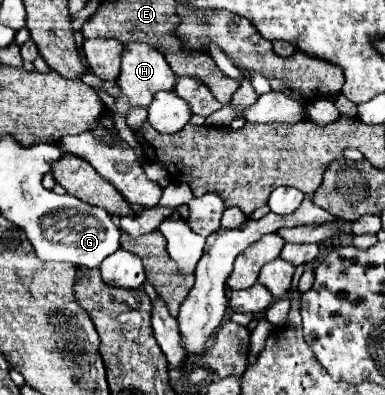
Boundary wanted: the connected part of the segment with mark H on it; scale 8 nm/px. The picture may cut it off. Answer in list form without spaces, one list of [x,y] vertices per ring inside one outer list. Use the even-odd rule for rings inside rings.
[[[130,42],[124,46],[122,72],[116,82],[130,104],[150,106],[158,90],[174,90],[178,76],[154,46]]]

